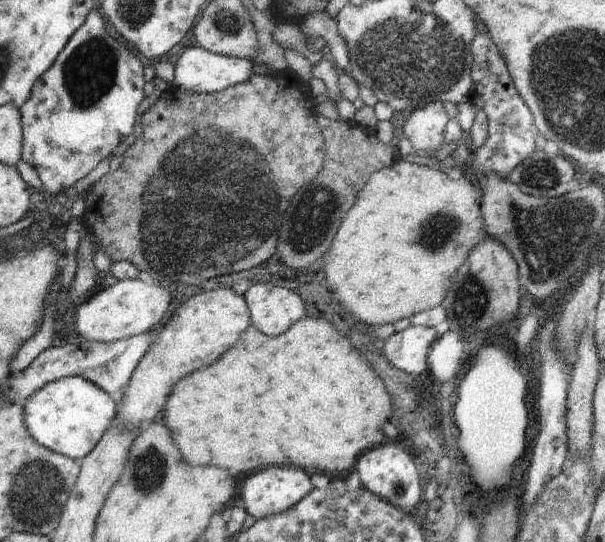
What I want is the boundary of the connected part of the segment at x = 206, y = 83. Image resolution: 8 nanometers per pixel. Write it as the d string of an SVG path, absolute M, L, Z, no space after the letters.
M197 44L181 54L174 66L173 86L182 93L216 93L227 87L248 81L253 74L253 64L247 59L226 57L206 51Z

